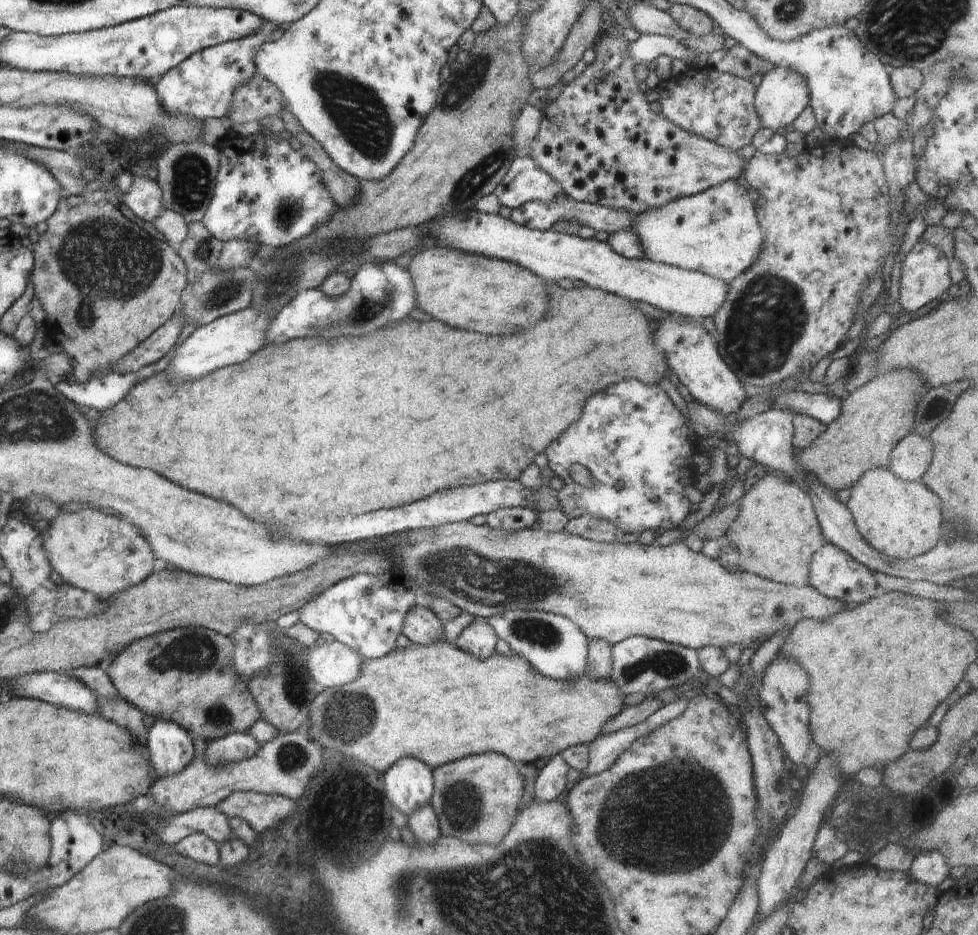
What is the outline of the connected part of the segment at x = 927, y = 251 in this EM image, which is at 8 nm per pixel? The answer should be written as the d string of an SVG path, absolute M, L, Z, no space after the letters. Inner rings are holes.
M920 239L901 261L902 278L900 278L899 302L902 308L908 312L914 312L930 304L933 300L945 298L946 291L951 286L949 262L950 260L938 248L926 244Z

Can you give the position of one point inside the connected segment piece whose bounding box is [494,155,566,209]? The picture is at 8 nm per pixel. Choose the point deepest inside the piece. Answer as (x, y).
(524, 183)

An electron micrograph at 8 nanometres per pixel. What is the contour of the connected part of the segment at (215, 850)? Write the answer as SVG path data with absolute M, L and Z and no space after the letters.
M202 832L191 833L173 847L184 858L192 858L208 866L219 864L219 844Z

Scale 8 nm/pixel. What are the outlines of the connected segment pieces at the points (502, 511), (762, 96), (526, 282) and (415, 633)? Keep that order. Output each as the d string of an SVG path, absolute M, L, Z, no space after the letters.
M528 507L497 508L487 514L487 524L494 530L518 532L530 528L537 521L537 510Z
M775 67L763 76L755 88L754 108L761 126L776 131L792 124L810 104L808 88L804 78L788 68Z
M427 244L426 250L418 251L418 254L412 257L406 270L412 274L414 288L418 294L419 308L422 310L430 308L428 312L432 312L436 318L454 320L450 324L456 324L466 330L484 332L484 334L510 334L516 328L526 328L530 324L536 324L538 320L544 318L544 314L548 310L548 292L542 284L544 279L513 262L475 254L462 254L448 246Z
M415 607L405 619L402 635L414 644L427 646L444 641L443 623L430 609Z

